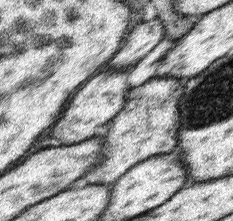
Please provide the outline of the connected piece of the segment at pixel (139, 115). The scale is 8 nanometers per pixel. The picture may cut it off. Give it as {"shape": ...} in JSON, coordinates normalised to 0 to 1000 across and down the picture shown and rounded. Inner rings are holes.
{"shape":[[[657,348],[605,389],[562,398],[541,425],[532,484],[433,588],[446,624],[446,719],[369,778],[365,796],[300,833],[296,855],[356,851],[369,833],[438,833],[481,846],[515,796],[567,751],[665,701],[760,679],[777,579],[768,489],[794,367],[773,353]],[[468,570],[468,575],[464,575]],[[468,579],[468,584],[464,584]]]}

